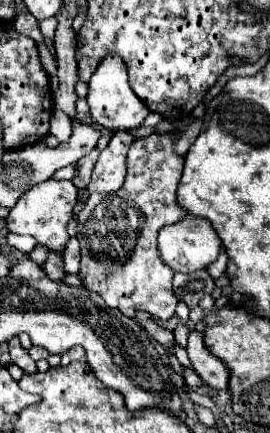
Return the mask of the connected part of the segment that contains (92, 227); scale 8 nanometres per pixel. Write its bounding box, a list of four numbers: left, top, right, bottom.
[76,131,186,320]

